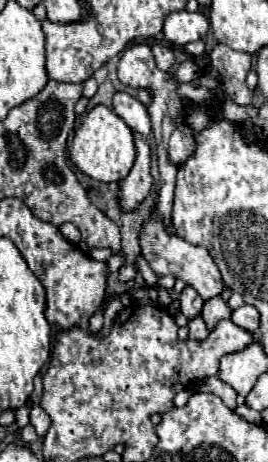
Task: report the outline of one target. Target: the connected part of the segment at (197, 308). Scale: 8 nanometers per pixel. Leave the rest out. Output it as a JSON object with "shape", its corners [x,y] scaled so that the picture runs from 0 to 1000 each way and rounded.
{"shape":[[[698,619],[698,623],[675,632],[668,654],[675,654],[675,675],[690,680],[698,693],[720,693],[720,688],[735,688],[735,684],[750,680],[757,649],[743,645],[743,636],[735,636],[713,619]]]}

